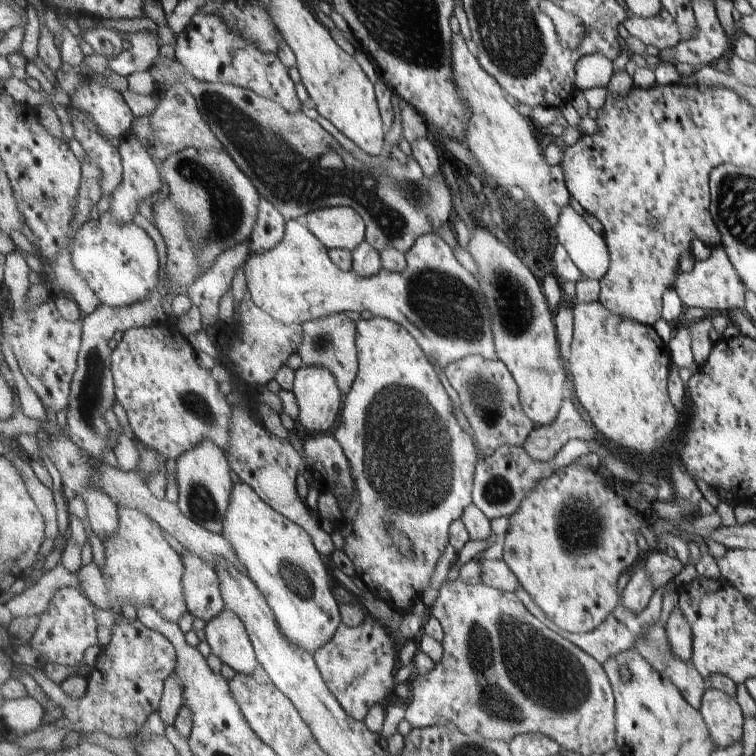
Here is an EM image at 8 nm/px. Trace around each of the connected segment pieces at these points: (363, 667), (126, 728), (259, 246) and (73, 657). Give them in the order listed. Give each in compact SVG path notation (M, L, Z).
M367 612L365 624L349 628L344 623L335 636L314 653L325 682L345 711L357 721L365 721L371 708L383 702L395 690L397 650L386 628Z
M115 615L115 617L118 618L116 625L111 628L113 640L100 650L100 655L96 658L95 664L89 671L87 676L89 688L87 688L87 694L83 698L79 698L79 700L69 698L60 684L55 684L53 680L45 676L42 668L31 669L34 680L52 703L58 705L63 711L63 722L61 724L63 724L63 728L67 728L67 732L69 730L83 730L83 733L99 732L111 738L131 739L139 733L139 728L143 728L147 724L147 720L155 712L160 712L165 684L176 673L178 662L176 649L173 647L172 642L163 636L161 632L156 632L145 626L139 619L129 622L121 615Z
M269 200L260 201L257 224L250 237L252 254L261 254L281 244L285 238L288 221Z
M71 586L59 588L48 602L46 610L41 613L40 620L27 645L45 656L46 662L66 666L83 664L83 656L87 648L98 645L99 642L97 620L95 620L96 608L82 589L71 588Z

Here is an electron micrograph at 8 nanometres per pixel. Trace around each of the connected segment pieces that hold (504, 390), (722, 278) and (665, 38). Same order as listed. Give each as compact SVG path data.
M470 355L451 362L447 366L447 378L459 394L461 410L471 422L472 440L482 456L493 456L502 445L524 447L537 426L525 414L520 402L520 388L503 362Z
M722 245L713 249L713 256L709 260L698 261L693 269L688 271L680 270L674 287L681 296L686 309L689 310L699 307L705 313L711 310L730 312L732 310L741 311L746 306L747 286L743 284L739 272L737 272Z
M666 9L661 10L653 18L641 18L633 15L624 23L624 28L645 45L656 47L659 52L675 48L684 41L677 20Z

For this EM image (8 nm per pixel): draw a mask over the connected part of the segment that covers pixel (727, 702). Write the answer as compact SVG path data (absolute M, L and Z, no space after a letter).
M710 686L705 692L700 712L717 749L742 742L745 714L735 697Z

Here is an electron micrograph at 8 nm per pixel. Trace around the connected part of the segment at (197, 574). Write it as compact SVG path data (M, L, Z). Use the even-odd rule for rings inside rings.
M195 554L183 556L185 599L191 614L205 623L215 620L226 609L220 579L214 566Z

